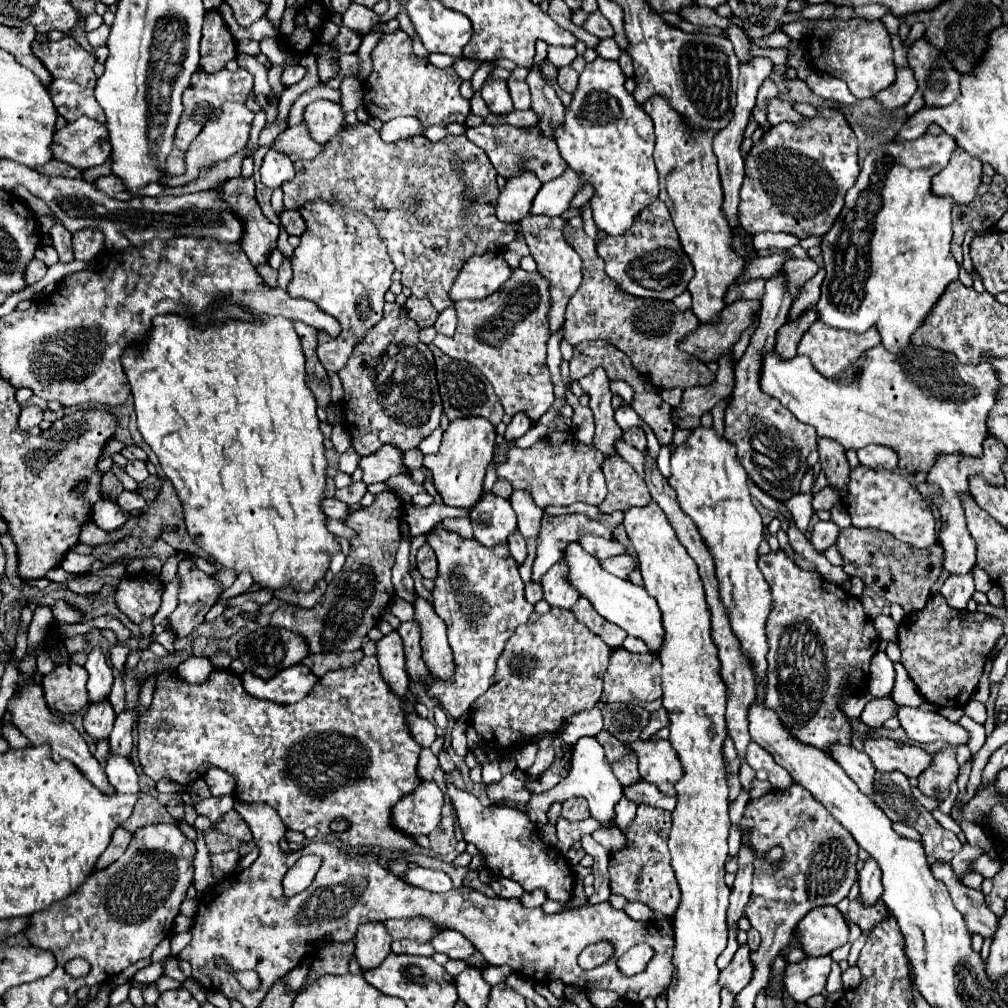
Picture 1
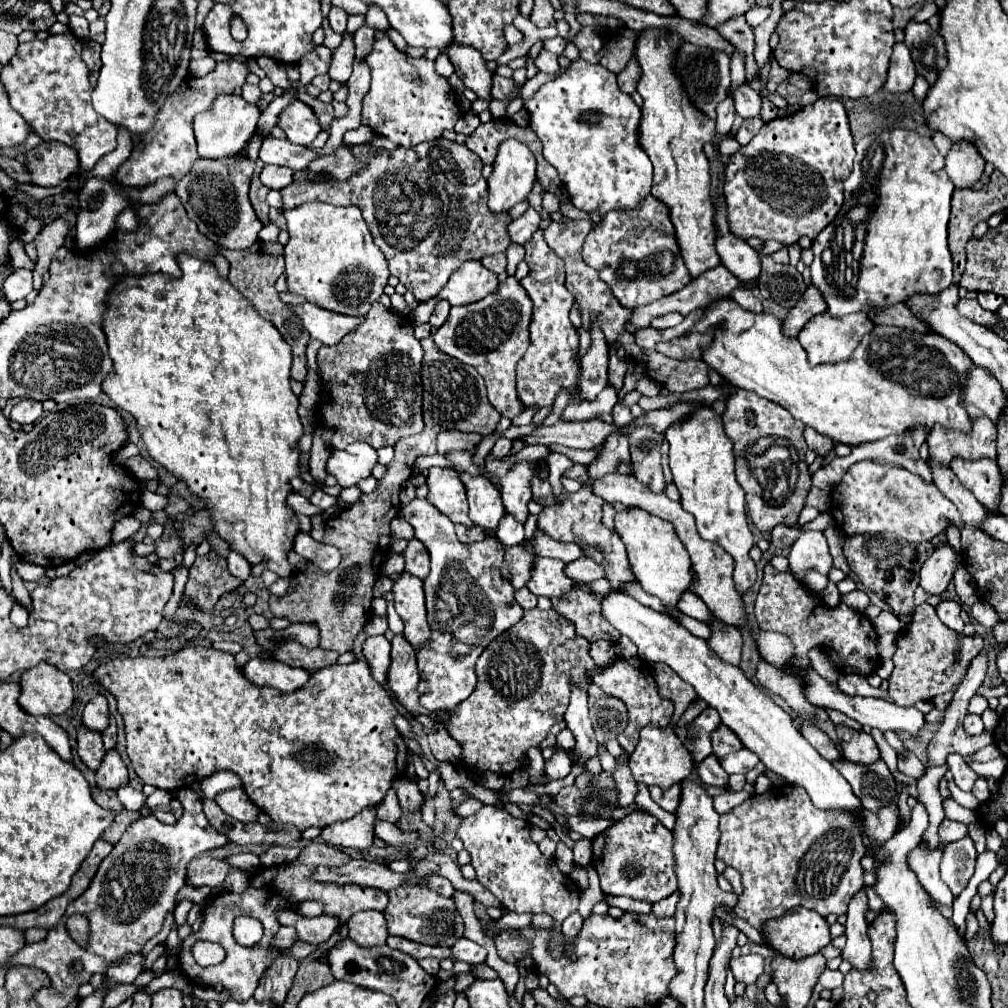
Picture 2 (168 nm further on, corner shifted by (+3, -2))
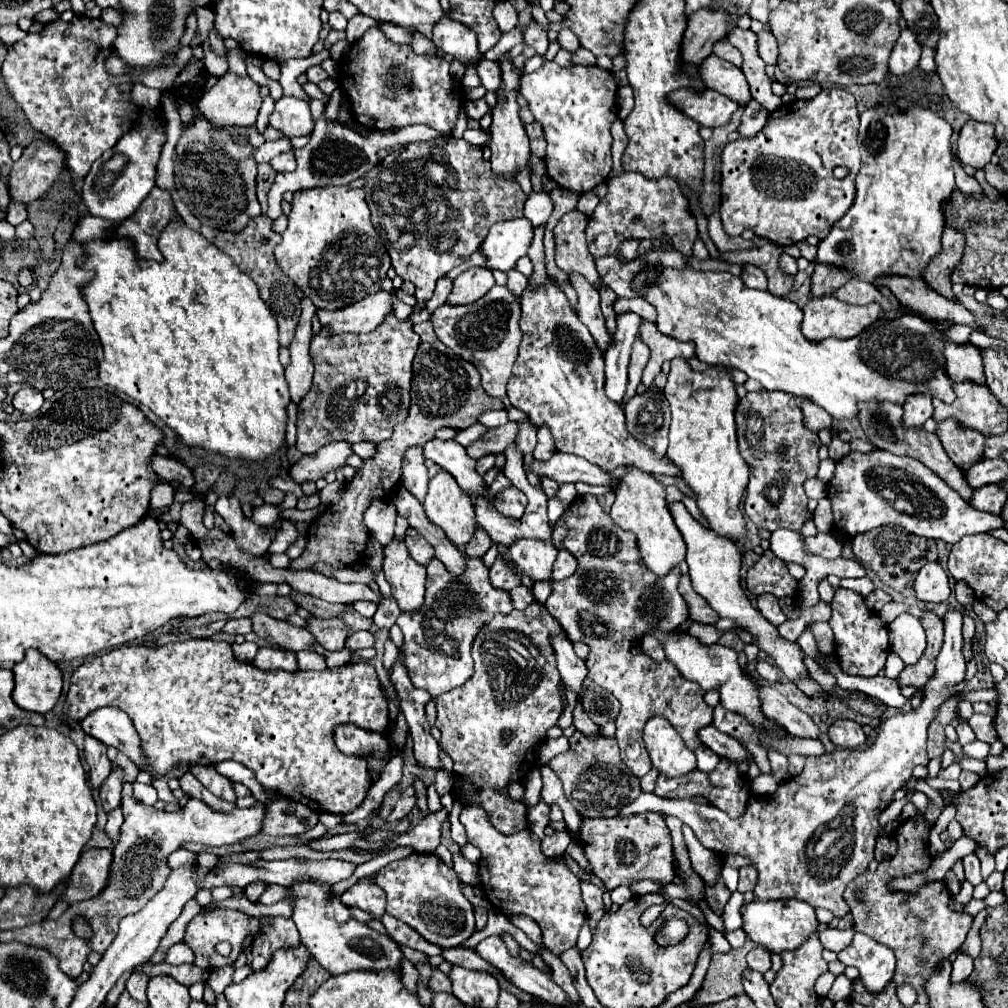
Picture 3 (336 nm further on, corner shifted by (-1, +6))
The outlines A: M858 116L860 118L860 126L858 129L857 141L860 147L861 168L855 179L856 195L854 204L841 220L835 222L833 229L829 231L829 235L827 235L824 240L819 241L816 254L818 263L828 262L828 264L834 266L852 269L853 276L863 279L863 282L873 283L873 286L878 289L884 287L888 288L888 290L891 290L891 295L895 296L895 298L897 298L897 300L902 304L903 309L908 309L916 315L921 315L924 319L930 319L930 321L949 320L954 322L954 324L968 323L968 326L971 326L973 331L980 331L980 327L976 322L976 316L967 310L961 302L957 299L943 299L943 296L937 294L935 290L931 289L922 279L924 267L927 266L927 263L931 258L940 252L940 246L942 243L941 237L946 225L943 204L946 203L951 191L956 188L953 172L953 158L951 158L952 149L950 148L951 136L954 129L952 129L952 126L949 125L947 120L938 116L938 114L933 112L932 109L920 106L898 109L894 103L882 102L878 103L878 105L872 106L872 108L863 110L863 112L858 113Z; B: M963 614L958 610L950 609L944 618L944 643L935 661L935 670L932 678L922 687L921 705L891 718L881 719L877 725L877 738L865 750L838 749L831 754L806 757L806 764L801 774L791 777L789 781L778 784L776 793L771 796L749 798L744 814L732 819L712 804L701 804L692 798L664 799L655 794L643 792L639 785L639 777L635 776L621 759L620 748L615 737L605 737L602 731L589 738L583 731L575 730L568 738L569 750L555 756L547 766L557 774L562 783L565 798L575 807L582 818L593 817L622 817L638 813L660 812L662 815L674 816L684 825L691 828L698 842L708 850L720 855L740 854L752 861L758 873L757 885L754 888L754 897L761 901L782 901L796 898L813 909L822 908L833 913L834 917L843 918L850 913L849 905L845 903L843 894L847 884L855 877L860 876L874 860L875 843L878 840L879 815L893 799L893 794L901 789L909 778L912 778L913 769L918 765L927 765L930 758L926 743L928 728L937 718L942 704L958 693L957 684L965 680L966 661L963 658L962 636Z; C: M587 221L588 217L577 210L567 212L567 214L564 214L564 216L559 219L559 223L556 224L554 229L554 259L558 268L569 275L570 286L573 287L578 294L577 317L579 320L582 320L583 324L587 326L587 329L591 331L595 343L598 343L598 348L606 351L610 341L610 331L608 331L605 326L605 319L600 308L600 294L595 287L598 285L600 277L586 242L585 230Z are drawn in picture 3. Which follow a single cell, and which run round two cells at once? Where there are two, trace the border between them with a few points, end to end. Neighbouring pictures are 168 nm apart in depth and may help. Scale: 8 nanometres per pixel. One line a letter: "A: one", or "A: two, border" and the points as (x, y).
A: two, border (921, 277), (906, 277), (888, 273), (879, 275), (873, 282)
B: two, border (642, 791), (629, 802), (619, 814)
C: two, border (568, 274), (570, 272), (581, 273), (595, 285)

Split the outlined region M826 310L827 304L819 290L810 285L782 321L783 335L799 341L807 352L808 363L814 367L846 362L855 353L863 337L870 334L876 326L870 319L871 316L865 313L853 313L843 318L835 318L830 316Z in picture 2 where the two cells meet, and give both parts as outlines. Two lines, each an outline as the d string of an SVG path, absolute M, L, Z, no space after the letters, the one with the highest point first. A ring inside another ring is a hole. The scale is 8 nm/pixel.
M812 285L808 286L802 298L789 310L782 321L783 335L787 338L797 338L806 322L811 321L811 318L818 314L823 314L826 310L827 304L819 290Z
M823 312L823 314L818 314L818 316L811 318L811 321L806 322L799 335L797 335L796 340L807 352L810 366L846 362L855 353L863 337L870 334L871 330L876 326L870 317L870 315L865 313L853 313L843 318L835 318L827 312Z

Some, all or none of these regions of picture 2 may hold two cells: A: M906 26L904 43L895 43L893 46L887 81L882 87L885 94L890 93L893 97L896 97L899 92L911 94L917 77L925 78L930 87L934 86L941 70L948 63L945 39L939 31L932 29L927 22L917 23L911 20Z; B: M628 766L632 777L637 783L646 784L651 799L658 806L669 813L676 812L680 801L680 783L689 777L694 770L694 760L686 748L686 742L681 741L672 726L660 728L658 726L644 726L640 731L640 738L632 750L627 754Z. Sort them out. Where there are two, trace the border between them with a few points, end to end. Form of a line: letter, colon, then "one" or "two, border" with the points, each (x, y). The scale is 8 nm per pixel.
A: two, border (904, 42), (915, 66), (915, 73), (918, 76)
B: two, border (679, 783), (674, 783), (666, 789), (659, 788), (656, 785), (648, 787)

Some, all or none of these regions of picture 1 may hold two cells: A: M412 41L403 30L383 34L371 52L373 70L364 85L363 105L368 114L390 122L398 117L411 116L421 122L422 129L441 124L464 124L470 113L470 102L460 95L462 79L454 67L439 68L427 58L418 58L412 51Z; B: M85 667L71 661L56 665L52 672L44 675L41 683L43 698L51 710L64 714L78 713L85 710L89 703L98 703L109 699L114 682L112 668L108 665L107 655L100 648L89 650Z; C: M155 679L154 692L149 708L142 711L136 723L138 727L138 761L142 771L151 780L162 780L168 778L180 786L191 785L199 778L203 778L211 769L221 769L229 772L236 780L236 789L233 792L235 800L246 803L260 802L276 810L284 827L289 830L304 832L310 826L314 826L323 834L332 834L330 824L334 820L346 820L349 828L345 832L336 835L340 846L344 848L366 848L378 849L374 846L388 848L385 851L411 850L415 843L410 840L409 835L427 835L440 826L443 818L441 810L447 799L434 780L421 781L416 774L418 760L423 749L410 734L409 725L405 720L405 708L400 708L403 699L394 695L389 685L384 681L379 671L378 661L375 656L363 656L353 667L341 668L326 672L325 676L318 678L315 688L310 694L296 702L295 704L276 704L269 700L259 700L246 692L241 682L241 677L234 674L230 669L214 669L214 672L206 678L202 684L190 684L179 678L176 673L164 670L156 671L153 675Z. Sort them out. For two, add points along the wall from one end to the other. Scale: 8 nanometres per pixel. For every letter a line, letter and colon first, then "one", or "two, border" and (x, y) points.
A: one
B: two, border (85, 667), (87, 674), (85, 690), (89, 702)
C: two, border (421, 781), (392, 807), (390, 813), (392, 824), (408, 835)

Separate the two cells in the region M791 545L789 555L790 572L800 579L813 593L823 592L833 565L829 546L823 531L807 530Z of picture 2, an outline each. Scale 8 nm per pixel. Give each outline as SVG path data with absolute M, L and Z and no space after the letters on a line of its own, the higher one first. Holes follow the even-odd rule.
M807 530L800 535L786 557L790 572L800 580L811 569L827 576L834 565L825 534L820 530Z
M812 569L808 570L806 575L804 575L801 580L805 584L805 587L808 587L813 593L816 594L823 592L824 588L828 584L828 576L824 576L824 574L820 574Z

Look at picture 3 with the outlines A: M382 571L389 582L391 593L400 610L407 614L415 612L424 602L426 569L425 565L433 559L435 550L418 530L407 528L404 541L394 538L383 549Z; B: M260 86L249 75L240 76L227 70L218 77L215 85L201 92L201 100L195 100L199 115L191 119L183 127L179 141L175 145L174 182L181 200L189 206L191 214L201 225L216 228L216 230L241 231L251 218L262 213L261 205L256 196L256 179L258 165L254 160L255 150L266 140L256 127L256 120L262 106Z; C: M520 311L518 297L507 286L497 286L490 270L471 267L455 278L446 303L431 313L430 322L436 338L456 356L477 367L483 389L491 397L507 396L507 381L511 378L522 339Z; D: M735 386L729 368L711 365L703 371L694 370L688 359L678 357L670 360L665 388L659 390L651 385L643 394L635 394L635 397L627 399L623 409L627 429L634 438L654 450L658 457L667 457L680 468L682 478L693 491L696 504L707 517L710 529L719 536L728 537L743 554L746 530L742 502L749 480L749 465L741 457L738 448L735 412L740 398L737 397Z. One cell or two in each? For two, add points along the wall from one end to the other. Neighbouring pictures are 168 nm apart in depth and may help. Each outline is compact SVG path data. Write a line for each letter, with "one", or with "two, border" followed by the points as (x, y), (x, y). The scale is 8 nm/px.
A: two, border (404, 541), (403, 543), (409, 554), (424, 566)
B: two, border (199, 113), (217, 126), (255, 126)
C: two, border (496, 285), (493, 285), (482, 296), (471, 303), (458, 305), (445, 303)
D: two, border (662, 390), (671, 415), (667, 432), (666, 456)

